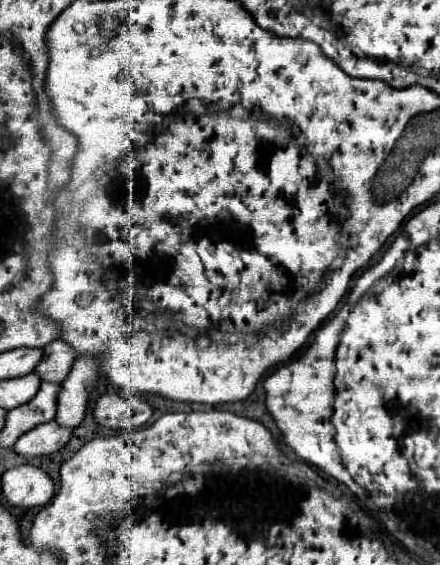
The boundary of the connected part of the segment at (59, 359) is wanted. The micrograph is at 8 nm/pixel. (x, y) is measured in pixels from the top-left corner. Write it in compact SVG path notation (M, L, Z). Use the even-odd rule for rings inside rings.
M56 339L44 347L44 357L36 365L34 373L42 381L52 381L52 383L62 383L64 375L68 375L68 367L76 361L76 353L72 347L68 347L62 339Z

